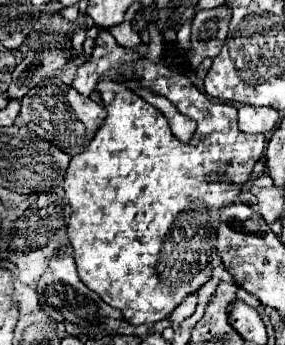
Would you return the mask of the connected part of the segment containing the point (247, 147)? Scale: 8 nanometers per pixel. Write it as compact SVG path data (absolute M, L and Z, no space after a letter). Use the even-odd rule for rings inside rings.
M164 58L160 64L138 60L134 62L134 76L138 76L141 86L172 100L182 114L198 122L198 130L192 140L194 144L180 144L172 136L170 126L160 110L136 96L124 82L104 80L98 82L96 90L100 92L108 110L108 118L96 132L90 146L72 158L64 178L64 190L72 208L68 238L74 250L80 280L106 304L118 308L124 322L134 326L152 324L170 316L188 294L196 292L210 280L212 270L220 264L214 248L216 224L220 222L218 212L224 204L230 204L242 194L242 186L266 150L262 134L244 134L238 130L238 110L234 106L212 102L192 86L182 64L170 64L172 62L166 64ZM210 172L222 172L232 180L232 184L208 184L206 176Z

